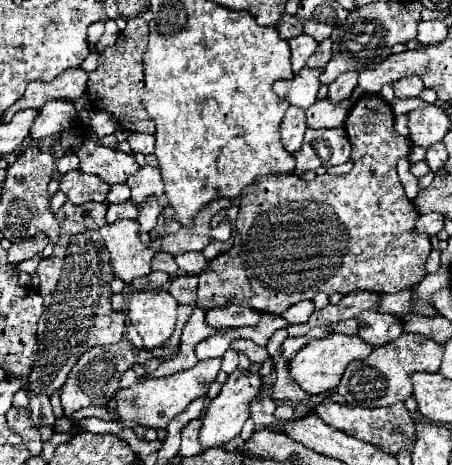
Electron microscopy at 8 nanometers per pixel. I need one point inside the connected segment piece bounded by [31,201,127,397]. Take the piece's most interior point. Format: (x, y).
(76, 278)

